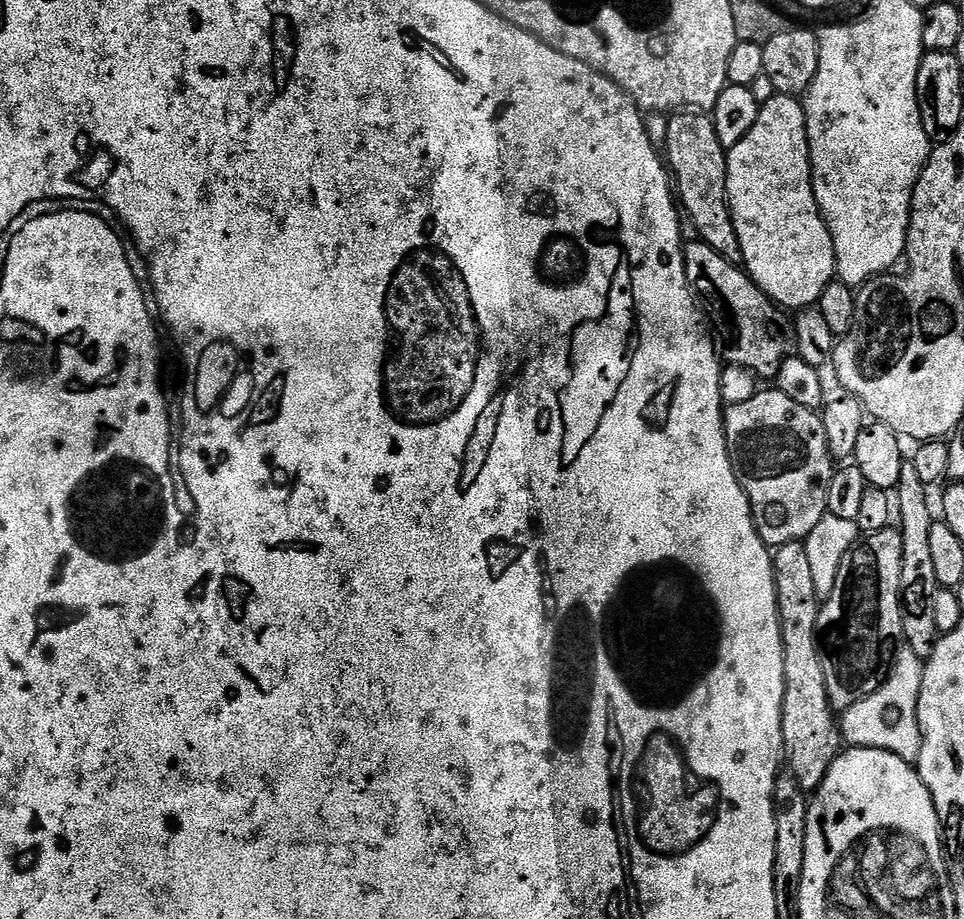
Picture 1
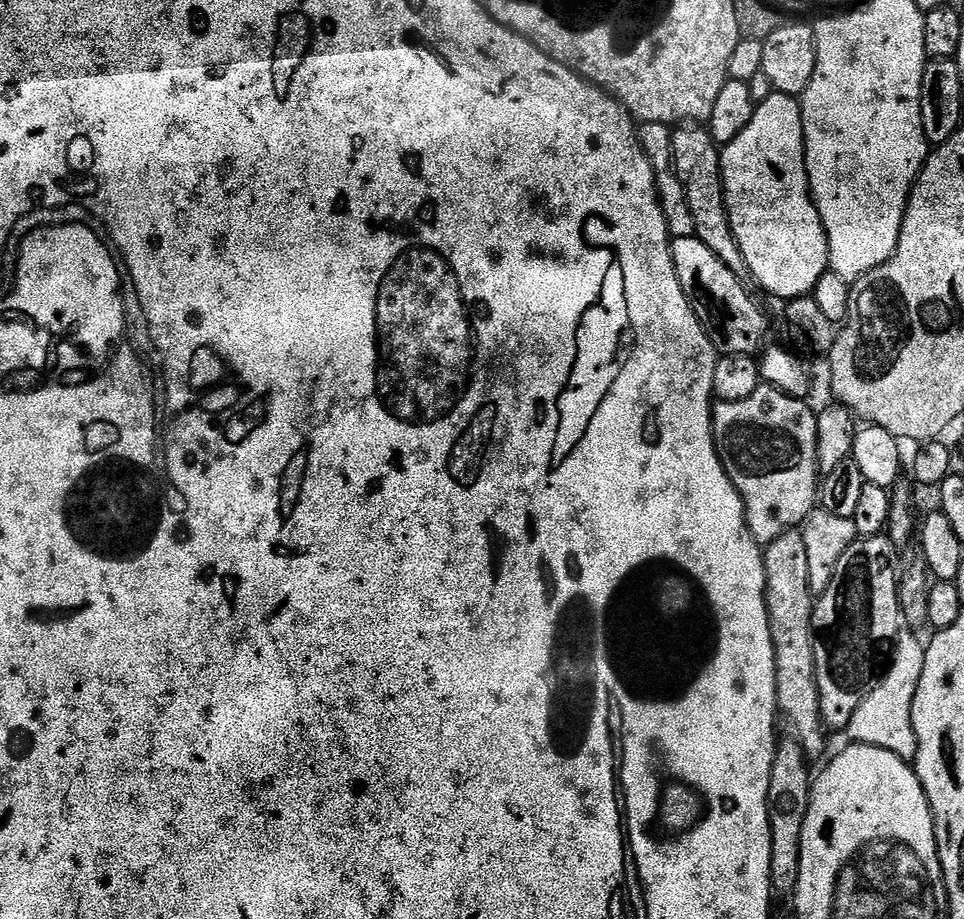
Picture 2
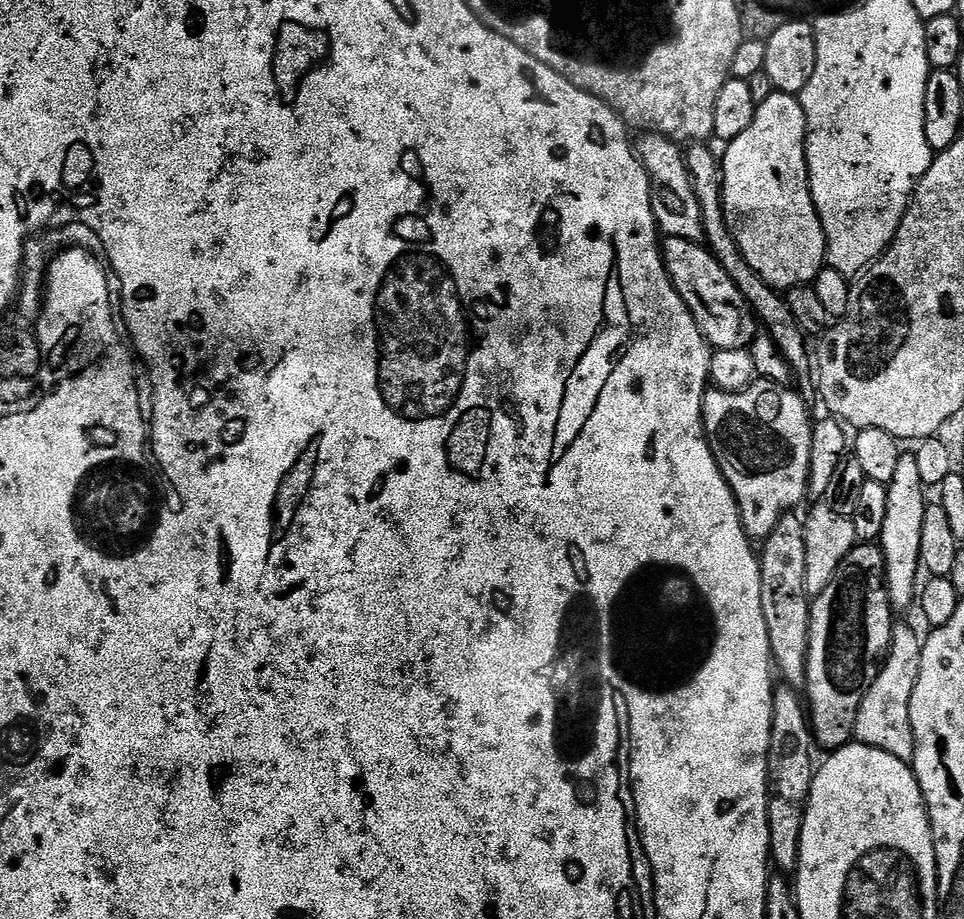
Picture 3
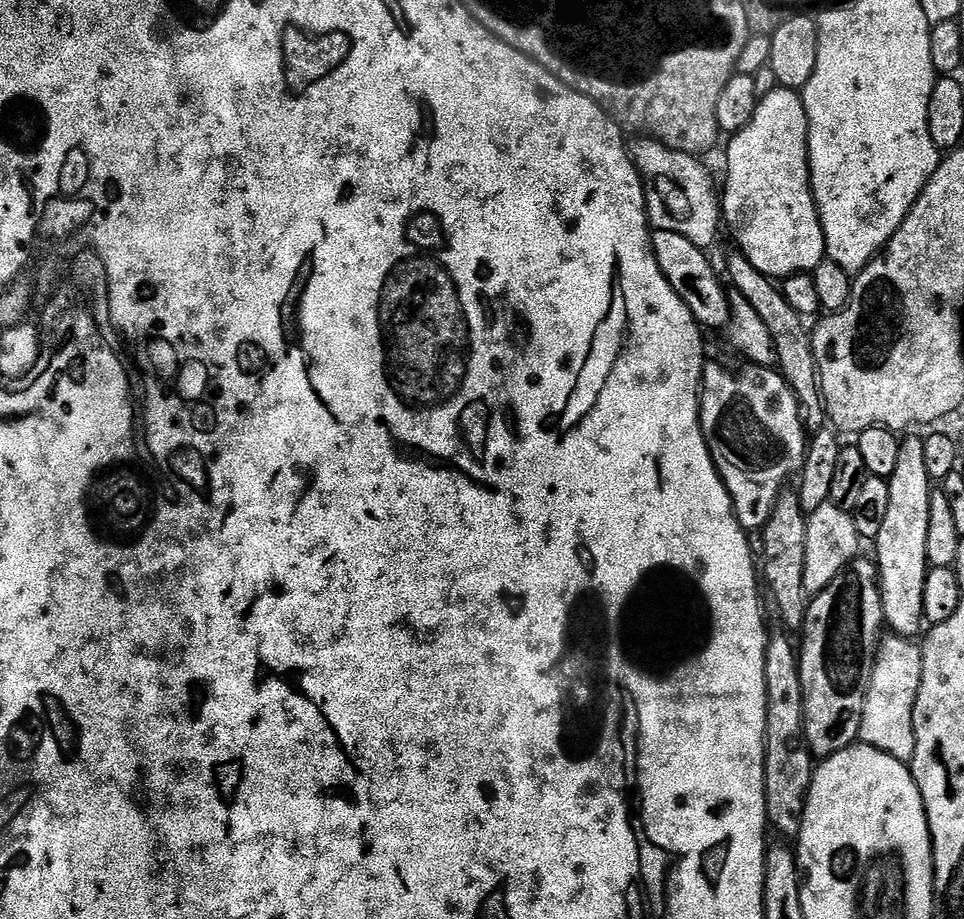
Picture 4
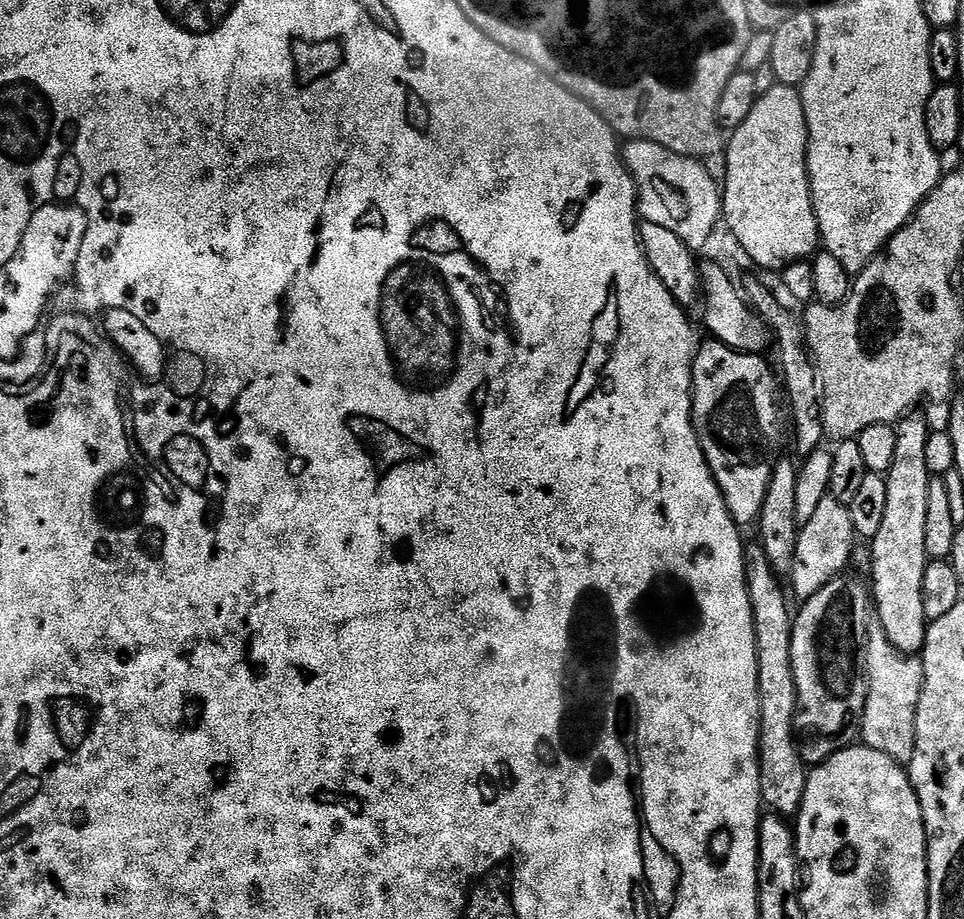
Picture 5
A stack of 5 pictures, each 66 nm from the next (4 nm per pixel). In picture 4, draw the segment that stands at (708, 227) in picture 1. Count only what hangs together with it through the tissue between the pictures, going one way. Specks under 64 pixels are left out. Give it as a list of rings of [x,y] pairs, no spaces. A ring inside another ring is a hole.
[[[738,250],[733,251],[733,256],[728,260],[728,276],[730,284],[732,279],[731,287],[734,291],[742,294],[742,298],[746,298],[750,306],[754,306],[758,318],[762,318],[762,323],[770,330],[770,338],[776,351],[778,371],[796,396],[805,429],[809,433],[820,431],[826,424],[824,397],[820,395],[820,375],[816,369],[810,328],[809,325],[804,325],[805,317],[790,306],[783,291],[777,285],[776,288],[772,285],[775,284],[773,277],[758,271]]]

